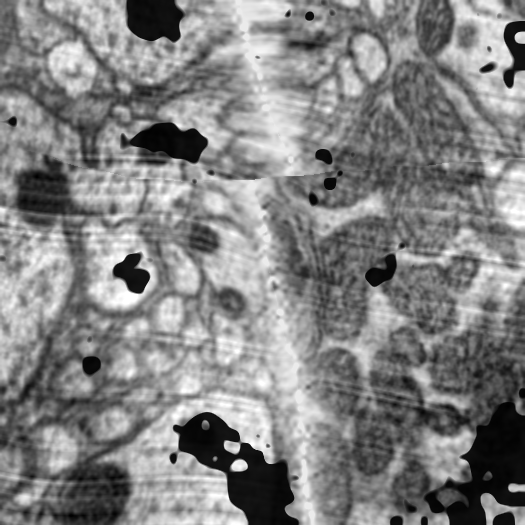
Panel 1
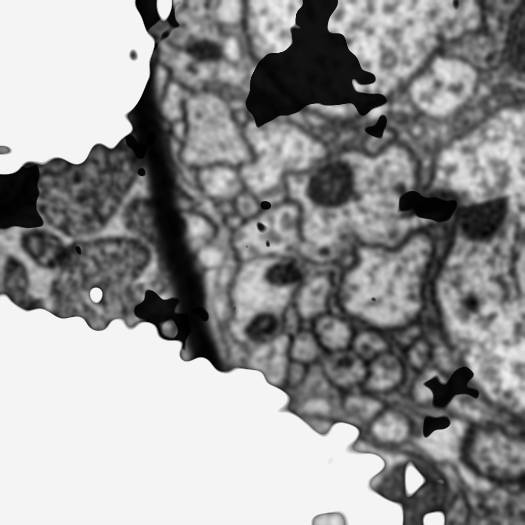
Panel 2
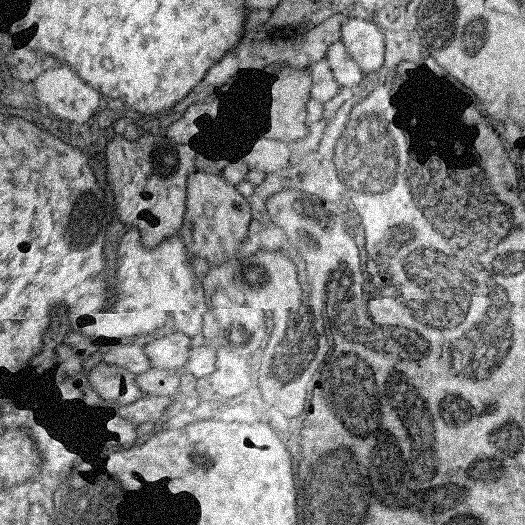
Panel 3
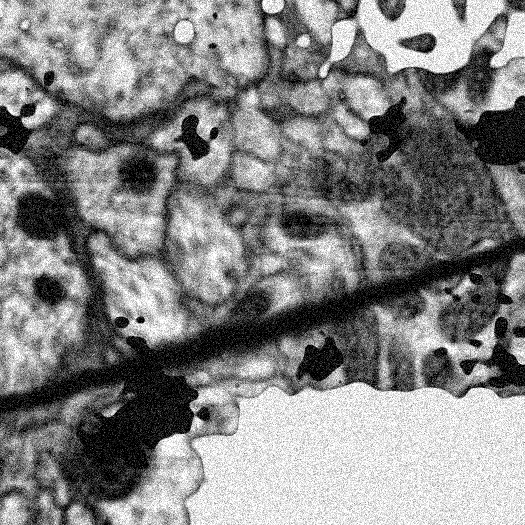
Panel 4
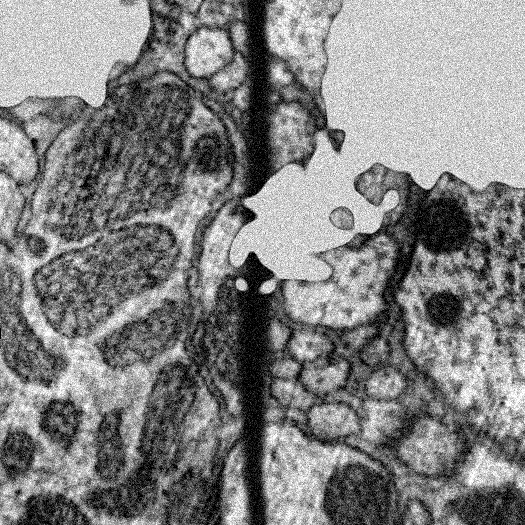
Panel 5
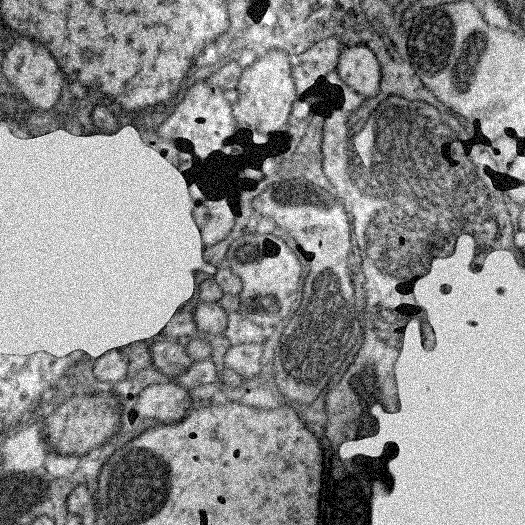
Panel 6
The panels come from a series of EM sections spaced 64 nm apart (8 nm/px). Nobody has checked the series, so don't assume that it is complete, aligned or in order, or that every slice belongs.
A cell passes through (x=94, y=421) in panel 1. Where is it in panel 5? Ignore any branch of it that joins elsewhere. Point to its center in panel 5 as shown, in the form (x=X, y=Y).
(x=329, y=422)

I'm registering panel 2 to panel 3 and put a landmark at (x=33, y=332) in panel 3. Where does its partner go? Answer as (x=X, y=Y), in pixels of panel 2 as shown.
(x=447, y=327)

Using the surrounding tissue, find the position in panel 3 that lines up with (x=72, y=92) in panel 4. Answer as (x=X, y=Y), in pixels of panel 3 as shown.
(x=110, y=87)

